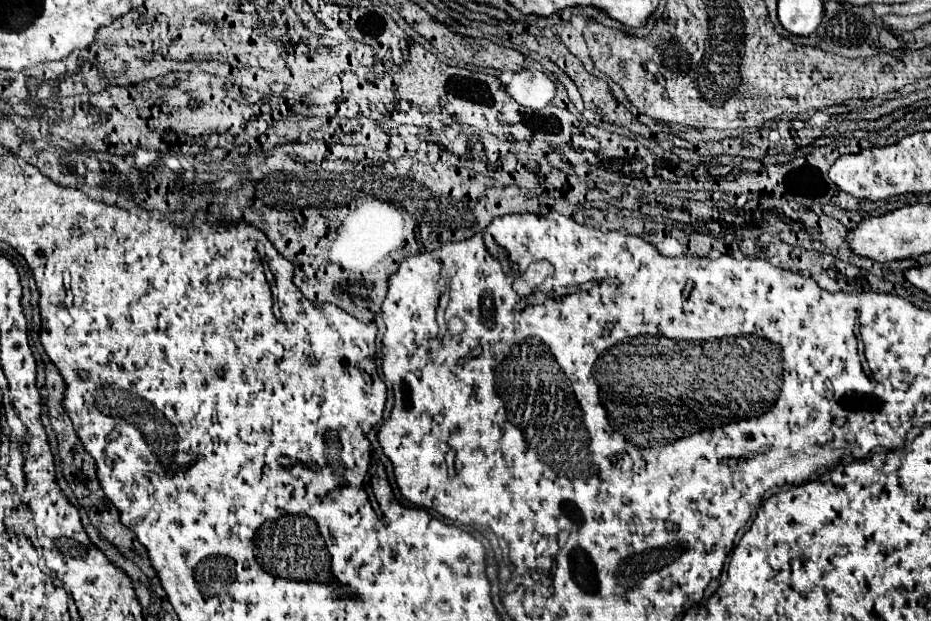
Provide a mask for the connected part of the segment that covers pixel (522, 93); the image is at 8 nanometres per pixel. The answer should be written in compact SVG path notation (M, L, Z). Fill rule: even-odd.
M519 71L509 81L507 93L523 107L543 109L555 99L555 81L543 71Z

